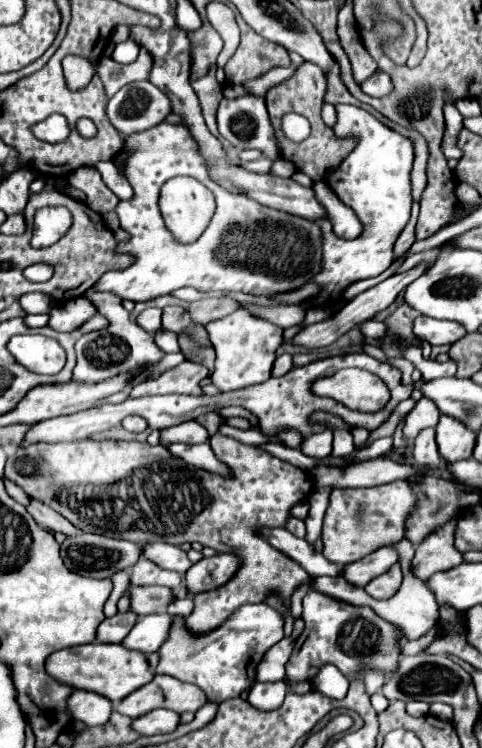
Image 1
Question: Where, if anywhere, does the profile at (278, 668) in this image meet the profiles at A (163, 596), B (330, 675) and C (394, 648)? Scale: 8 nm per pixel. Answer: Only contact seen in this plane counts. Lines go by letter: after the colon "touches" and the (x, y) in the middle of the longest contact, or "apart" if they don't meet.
A: apart
B: apart
C: touches (288, 660)

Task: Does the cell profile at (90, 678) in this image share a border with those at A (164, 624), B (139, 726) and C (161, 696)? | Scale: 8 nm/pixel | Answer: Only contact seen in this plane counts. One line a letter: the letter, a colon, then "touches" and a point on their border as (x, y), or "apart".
A: touches (133, 649)
B: apart
C: touches (135, 689)

